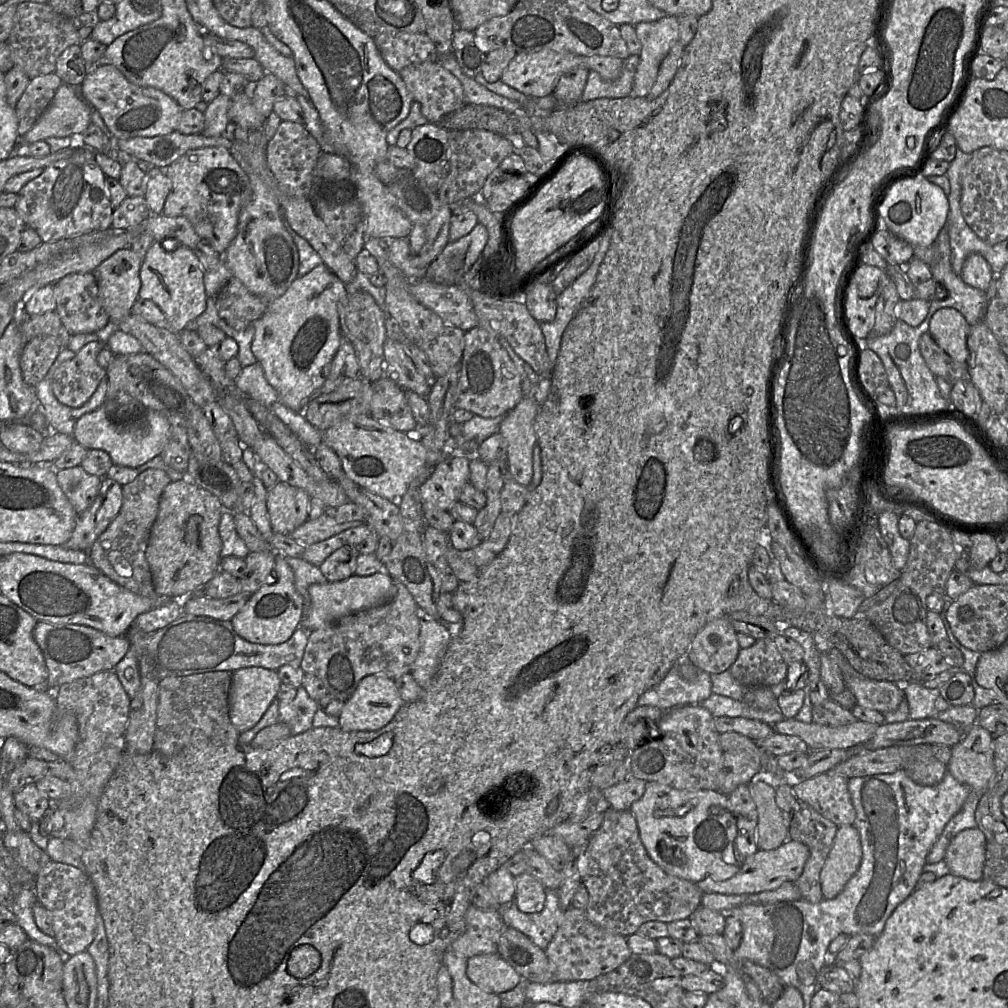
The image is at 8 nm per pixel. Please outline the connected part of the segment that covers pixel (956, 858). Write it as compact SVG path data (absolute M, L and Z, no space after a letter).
M975 827L958 833L950 842L944 861L950 873L970 881L983 879L986 839Z

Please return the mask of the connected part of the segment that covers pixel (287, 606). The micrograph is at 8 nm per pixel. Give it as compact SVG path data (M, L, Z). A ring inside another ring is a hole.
M275 552L271 580L251 594L245 606L231 619L235 632L243 639L257 644L280 644L287 641L304 616L305 600L294 584L294 574L283 554Z

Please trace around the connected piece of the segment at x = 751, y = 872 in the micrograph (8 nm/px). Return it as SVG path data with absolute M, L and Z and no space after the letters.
M788 840L778 848L758 850L744 858L740 870L727 880L714 881L707 878L696 882L696 885L706 894L751 895L775 890L786 882L795 883L801 876L808 857L809 849L806 845L798 841Z

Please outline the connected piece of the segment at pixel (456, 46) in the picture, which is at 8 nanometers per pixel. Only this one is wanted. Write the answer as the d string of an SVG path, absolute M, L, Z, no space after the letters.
M456 27L452 38L452 53L467 76L474 78L481 72L484 54L477 47L473 32Z

